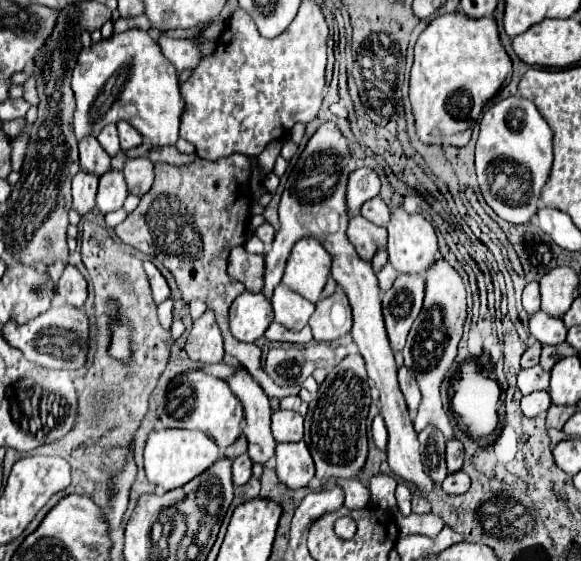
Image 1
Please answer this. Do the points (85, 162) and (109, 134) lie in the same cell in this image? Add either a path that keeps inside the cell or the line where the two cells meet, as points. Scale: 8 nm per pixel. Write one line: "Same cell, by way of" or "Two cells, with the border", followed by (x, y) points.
Two cells, with the border (97, 136), (100, 145), (104, 148), (104, 151), (106, 151), (106, 153), (111, 158)

